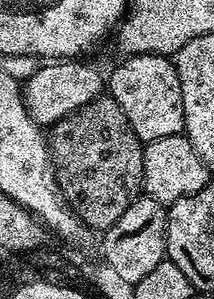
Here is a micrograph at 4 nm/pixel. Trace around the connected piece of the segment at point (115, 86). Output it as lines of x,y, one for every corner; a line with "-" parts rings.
129,55
106,79
107,94
126,113
126,121
141,143
158,141
158,137
185,134
182,85
175,62
166,55

